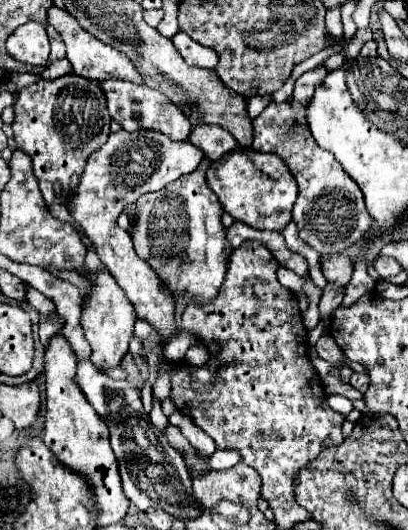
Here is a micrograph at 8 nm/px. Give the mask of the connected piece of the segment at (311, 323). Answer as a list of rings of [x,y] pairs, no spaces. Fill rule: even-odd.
[[[314,287],[312,293],[306,293],[306,295],[310,297],[310,305],[308,305],[308,309],[301,313],[303,324],[307,330],[315,328],[320,322],[320,313],[318,309],[320,293],[322,293],[322,291],[320,291],[318,287]]]

